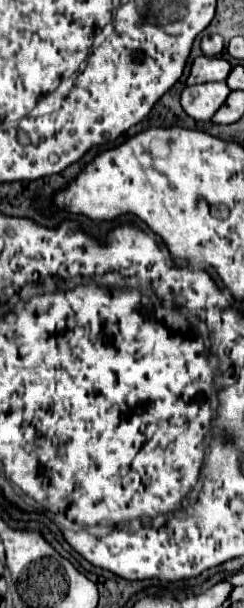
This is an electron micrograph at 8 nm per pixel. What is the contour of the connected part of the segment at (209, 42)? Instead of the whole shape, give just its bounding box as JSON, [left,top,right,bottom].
[201,36,223,56]

